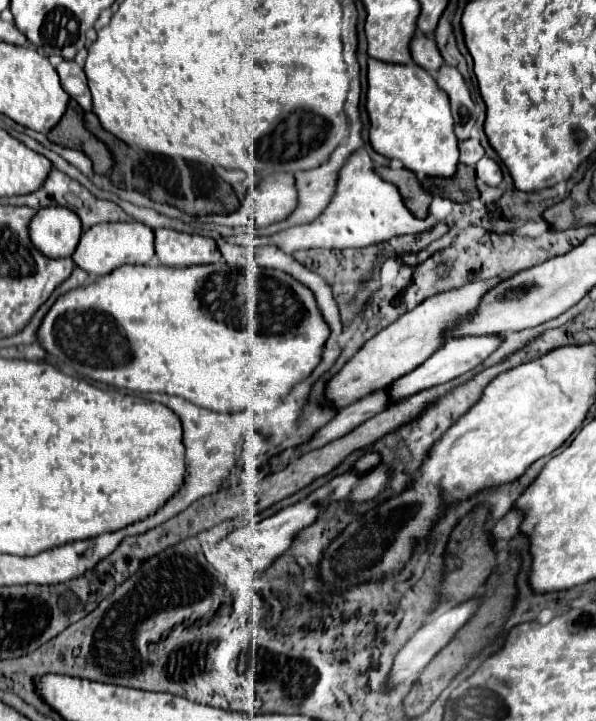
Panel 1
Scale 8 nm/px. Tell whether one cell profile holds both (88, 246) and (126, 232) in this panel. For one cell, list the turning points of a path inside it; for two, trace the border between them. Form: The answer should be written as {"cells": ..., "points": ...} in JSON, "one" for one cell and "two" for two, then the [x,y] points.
{"cells":"one","points":[[114,242]]}

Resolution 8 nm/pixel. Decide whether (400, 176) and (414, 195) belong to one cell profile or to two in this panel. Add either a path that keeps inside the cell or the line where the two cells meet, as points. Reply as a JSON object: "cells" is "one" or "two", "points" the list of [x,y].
{"cells":"one","points":[[405,188]]}

